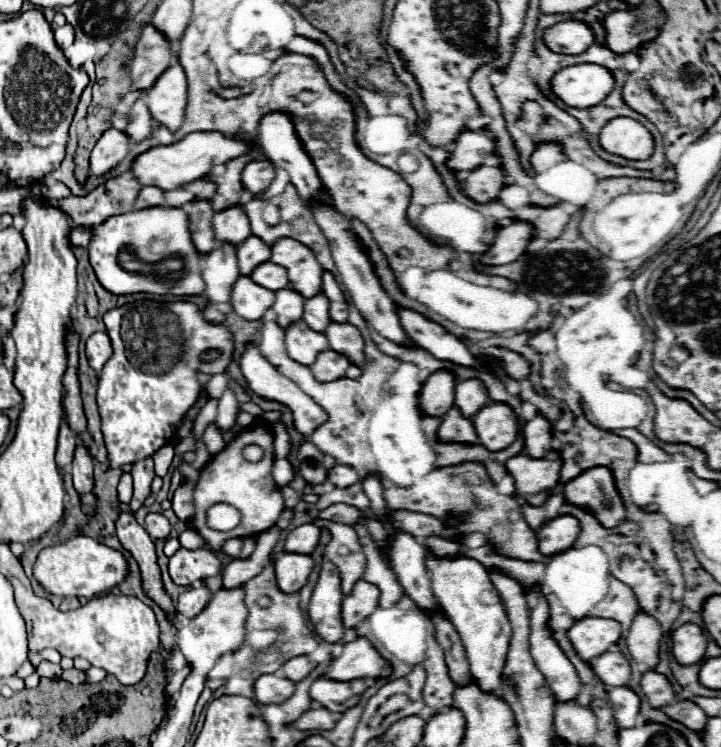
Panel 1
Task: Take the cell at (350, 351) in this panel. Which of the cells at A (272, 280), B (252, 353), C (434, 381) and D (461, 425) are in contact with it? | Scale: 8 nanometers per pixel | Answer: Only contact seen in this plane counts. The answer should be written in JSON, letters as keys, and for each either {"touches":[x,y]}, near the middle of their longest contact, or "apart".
{"A":"apart","B":"apart","C":"apart","D":"apart"}

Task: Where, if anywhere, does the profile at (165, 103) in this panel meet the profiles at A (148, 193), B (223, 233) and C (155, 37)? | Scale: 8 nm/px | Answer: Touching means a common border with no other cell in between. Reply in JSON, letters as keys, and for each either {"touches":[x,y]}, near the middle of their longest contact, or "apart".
{"A":"apart","B":"apart","C":{"touches":[161,72]}}

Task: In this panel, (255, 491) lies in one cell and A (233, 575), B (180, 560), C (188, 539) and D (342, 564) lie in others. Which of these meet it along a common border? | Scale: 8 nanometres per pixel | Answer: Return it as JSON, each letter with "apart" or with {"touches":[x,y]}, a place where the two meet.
{"A":{"touches":[266,530]},"B":{"touches":[210,548]},"C":{"touches":[200,534]},"D":"apart"}

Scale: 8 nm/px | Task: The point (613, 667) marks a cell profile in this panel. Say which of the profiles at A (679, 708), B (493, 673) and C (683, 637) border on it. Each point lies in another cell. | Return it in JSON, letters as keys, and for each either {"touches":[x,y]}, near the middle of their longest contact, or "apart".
{"A":"apart","B":"apart","C":"apart"}

